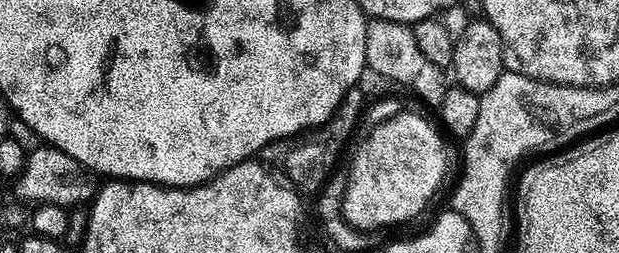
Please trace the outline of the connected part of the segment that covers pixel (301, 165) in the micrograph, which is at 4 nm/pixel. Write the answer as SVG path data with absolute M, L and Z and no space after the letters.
M358 86L349 88L335 114L322 127L306 132L298 141L287 141L282 145L279 143L265 145L261 152L262 162L274 168L300 196L318 196L328 179L335 174L337 170L335 162L338 161L339 154L346 149L351 134L352 137L356 134L364 110L365 98L361 89Z

